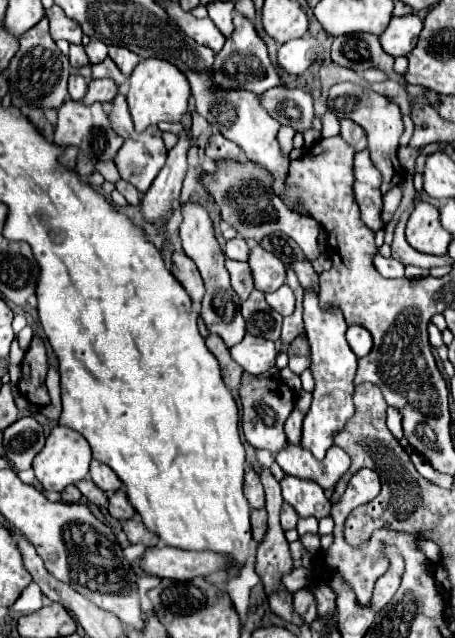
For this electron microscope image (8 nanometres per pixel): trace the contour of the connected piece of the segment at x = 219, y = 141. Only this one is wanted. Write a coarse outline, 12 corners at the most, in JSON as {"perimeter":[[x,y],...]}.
{"perimeter":[[212,134],[206,156],[214,162],[244,162],[240,146],[224,138]]}

